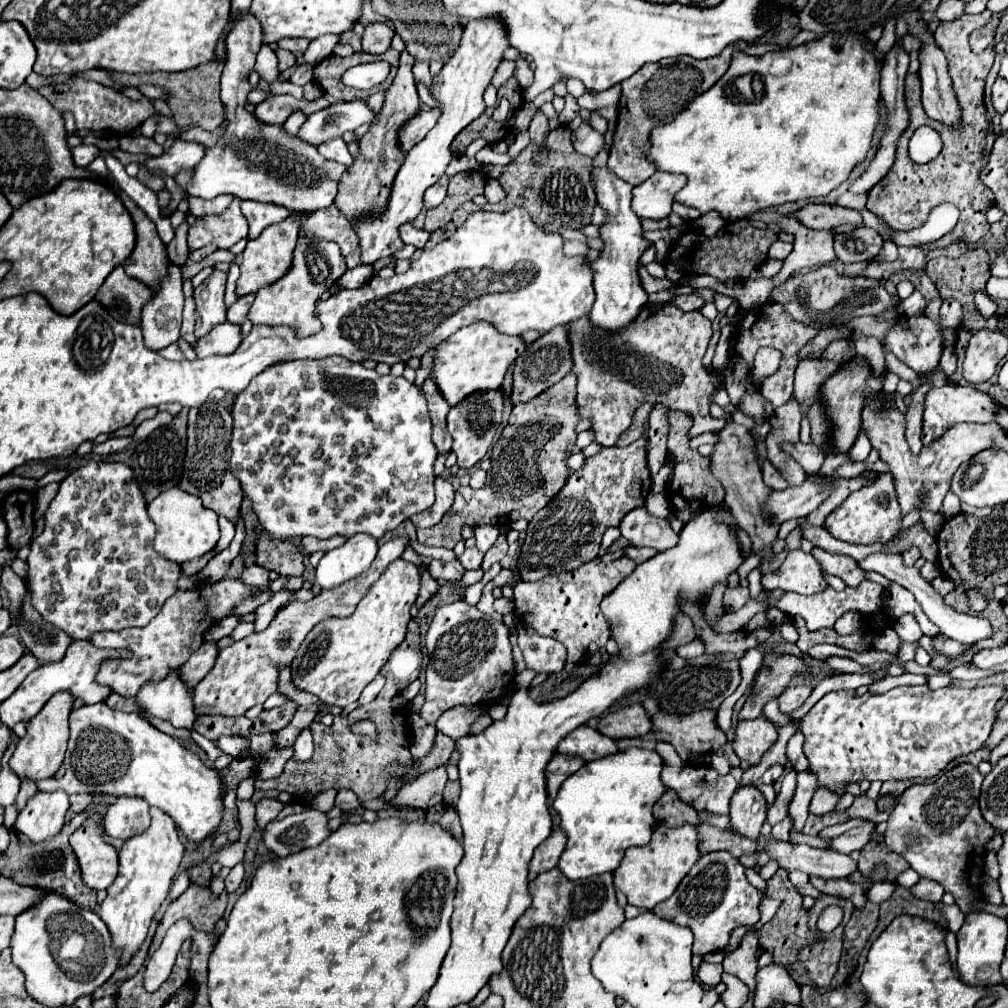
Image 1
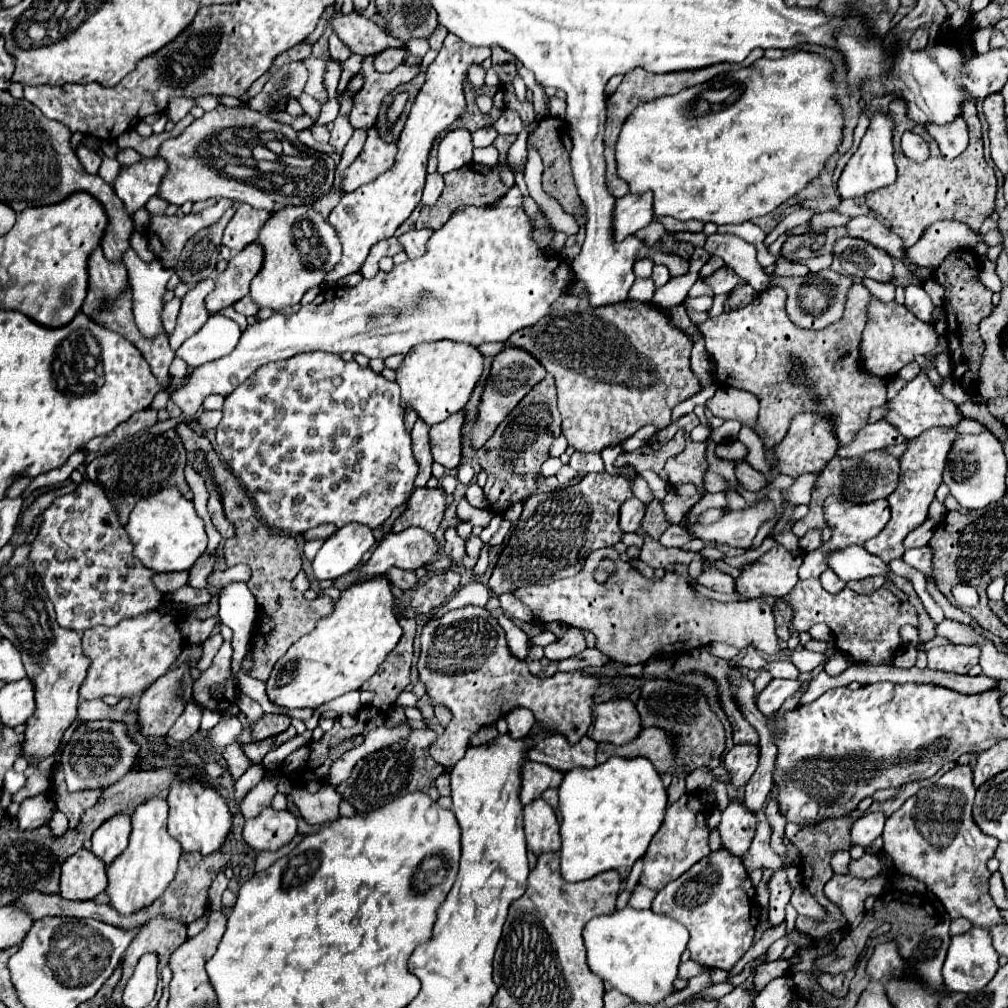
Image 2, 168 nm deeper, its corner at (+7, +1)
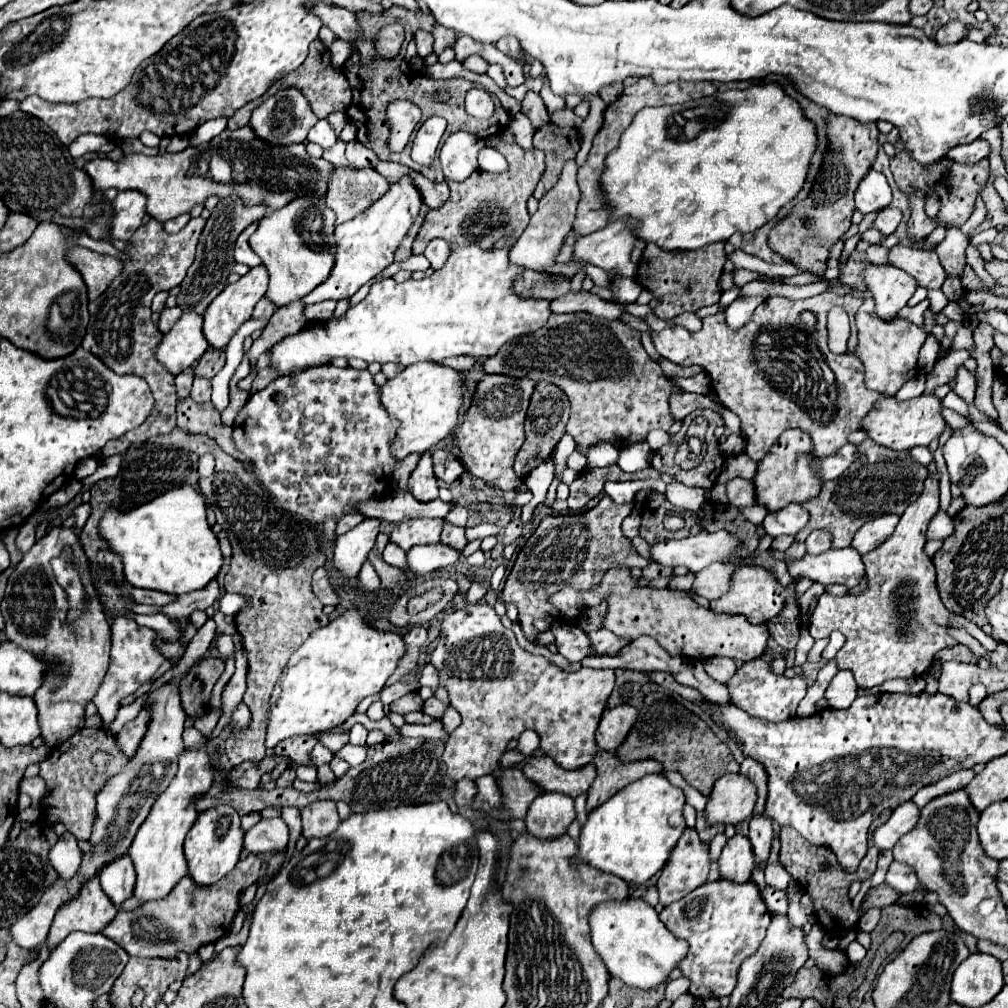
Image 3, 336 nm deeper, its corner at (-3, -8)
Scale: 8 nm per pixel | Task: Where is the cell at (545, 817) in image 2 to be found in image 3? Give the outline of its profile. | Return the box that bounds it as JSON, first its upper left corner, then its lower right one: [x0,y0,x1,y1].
[525,792,577,838]

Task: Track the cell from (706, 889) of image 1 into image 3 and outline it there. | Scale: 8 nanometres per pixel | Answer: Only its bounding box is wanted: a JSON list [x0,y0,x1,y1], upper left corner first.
[659,880,771,1000]

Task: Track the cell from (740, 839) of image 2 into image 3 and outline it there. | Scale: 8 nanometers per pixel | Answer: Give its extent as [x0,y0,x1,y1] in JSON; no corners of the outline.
[719,834,755,884]

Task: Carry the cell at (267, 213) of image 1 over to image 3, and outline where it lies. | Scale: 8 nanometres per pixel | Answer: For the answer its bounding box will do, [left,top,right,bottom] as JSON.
[235,224,261,268]

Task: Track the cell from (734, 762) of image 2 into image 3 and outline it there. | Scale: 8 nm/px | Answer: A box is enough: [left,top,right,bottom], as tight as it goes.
[705,774,755,826]

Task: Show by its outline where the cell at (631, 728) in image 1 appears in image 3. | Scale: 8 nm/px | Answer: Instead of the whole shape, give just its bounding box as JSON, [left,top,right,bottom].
[595,706,637,752]

